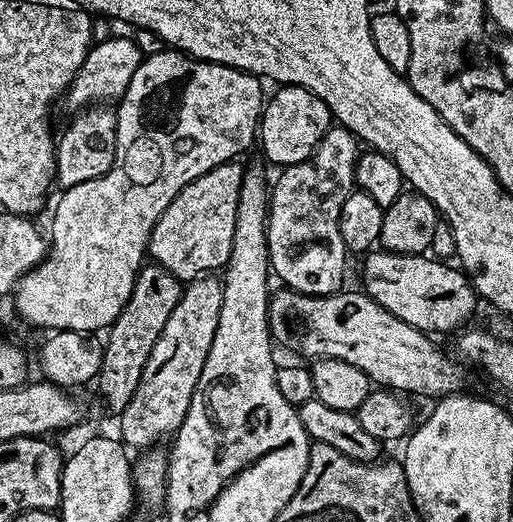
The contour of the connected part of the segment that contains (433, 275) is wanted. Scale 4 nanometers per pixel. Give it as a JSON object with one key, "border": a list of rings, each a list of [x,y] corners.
{"border":[[[371,251],[362,261],[362,288],[366,293],[378,305],[385,307],[385,311],[397,315],[397,319],[417,327],[423,333],[436,335],[447,333],[450,329],[458,330],[466,326],[466,321],[475,313],[477,294],[467,274],[458,268],[450,269],[450,264],[434,256]]]}

